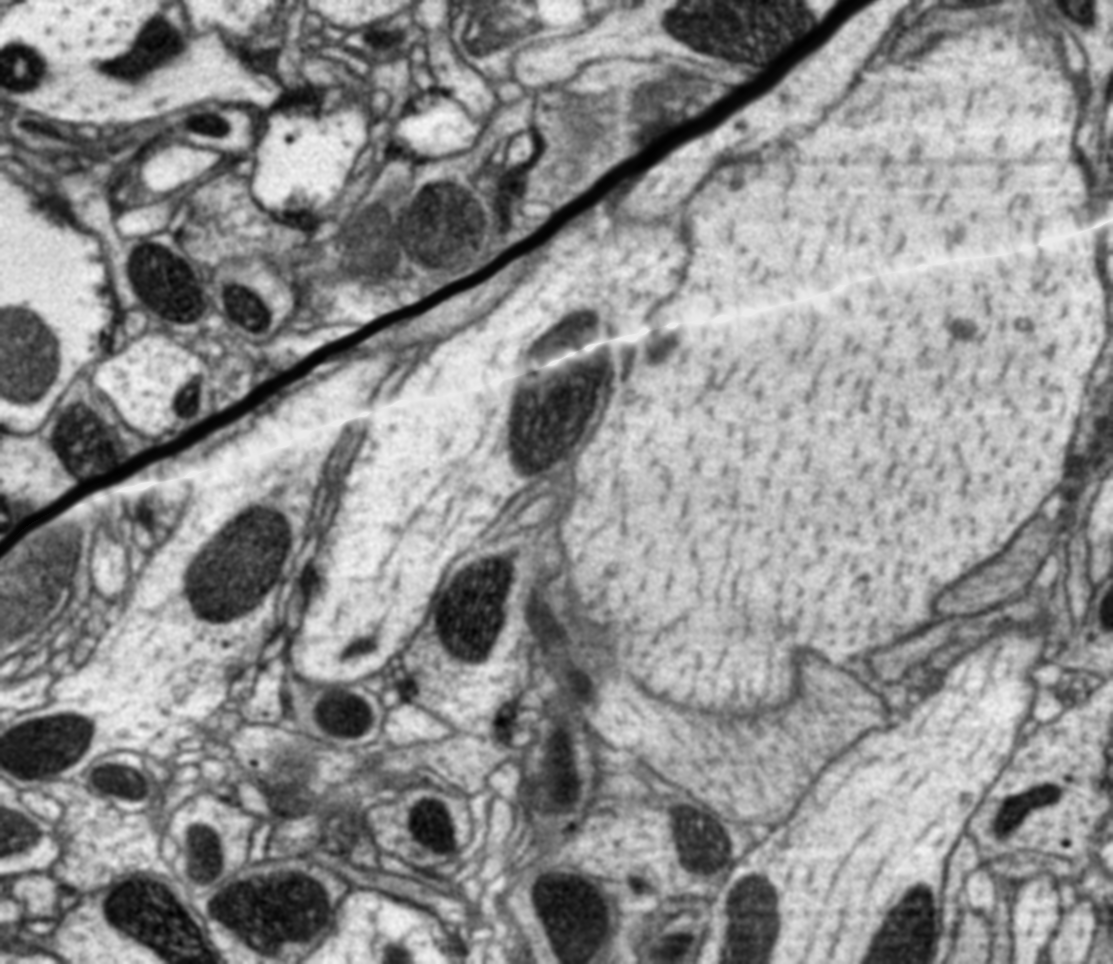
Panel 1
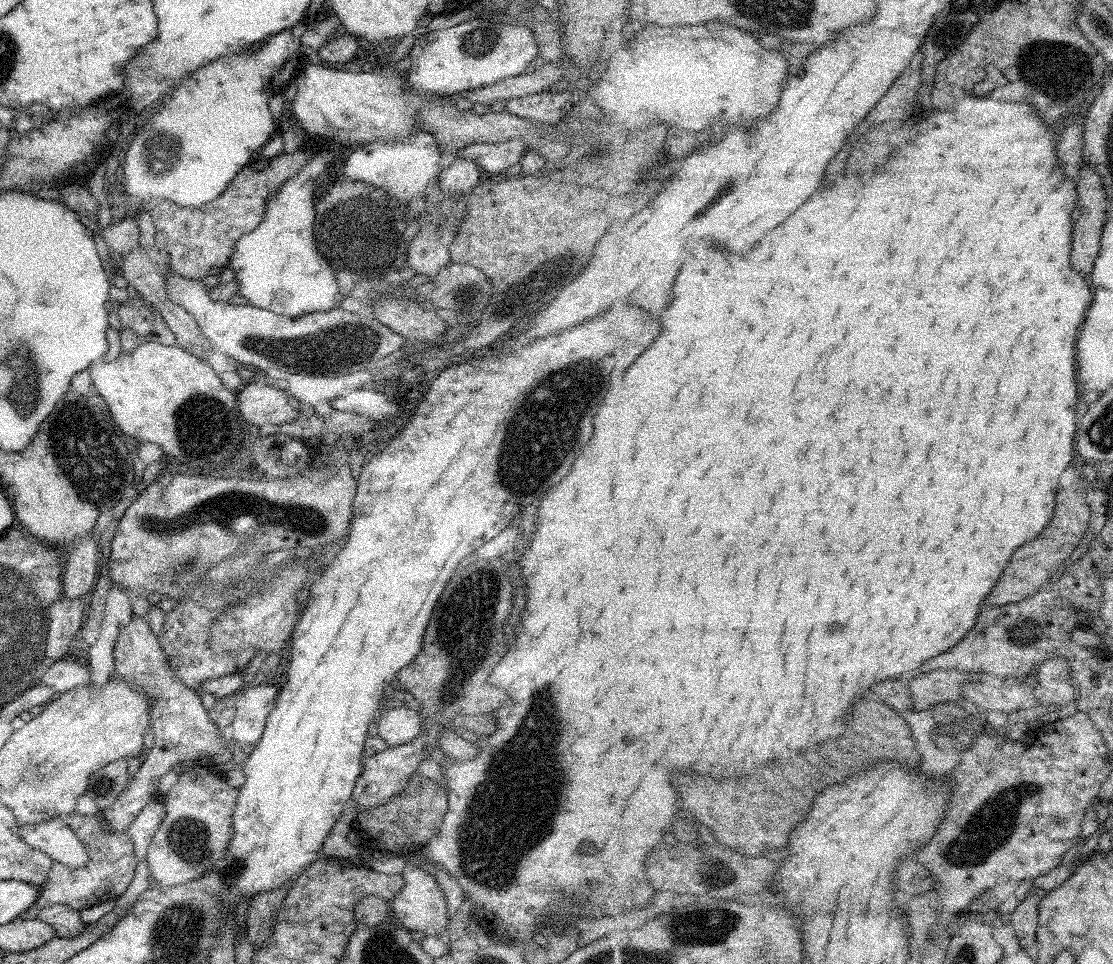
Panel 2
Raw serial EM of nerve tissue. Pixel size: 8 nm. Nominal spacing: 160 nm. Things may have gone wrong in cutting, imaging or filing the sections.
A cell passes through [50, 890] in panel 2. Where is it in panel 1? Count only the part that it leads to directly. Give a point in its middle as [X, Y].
[98, 843]

